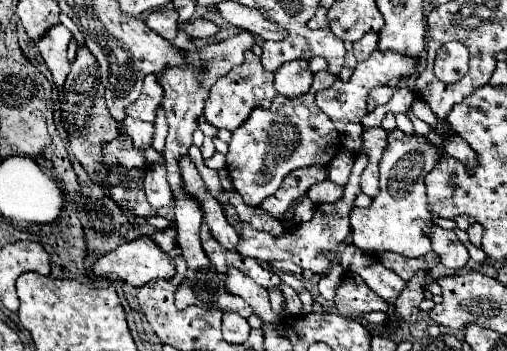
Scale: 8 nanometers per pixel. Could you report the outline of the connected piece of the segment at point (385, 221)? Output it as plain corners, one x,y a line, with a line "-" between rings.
401,130
389,132
387,154
383,154
379,162
379,192
371,198
371,206
354,206
350,212
355,246
369,254
395,252
405,258
419,258
431,250
431,240
423,234
423,228
433,226
423,178
439,164
439,156
443,156
443,152
423,136
407,136

